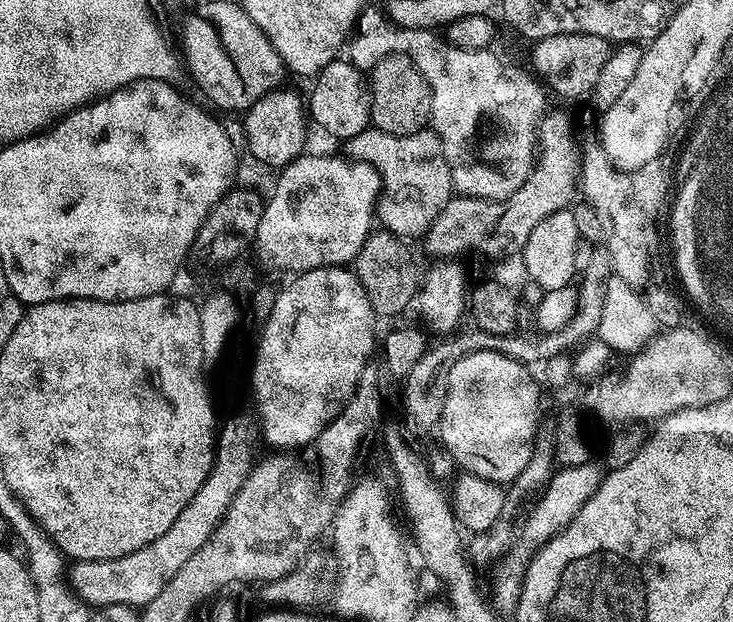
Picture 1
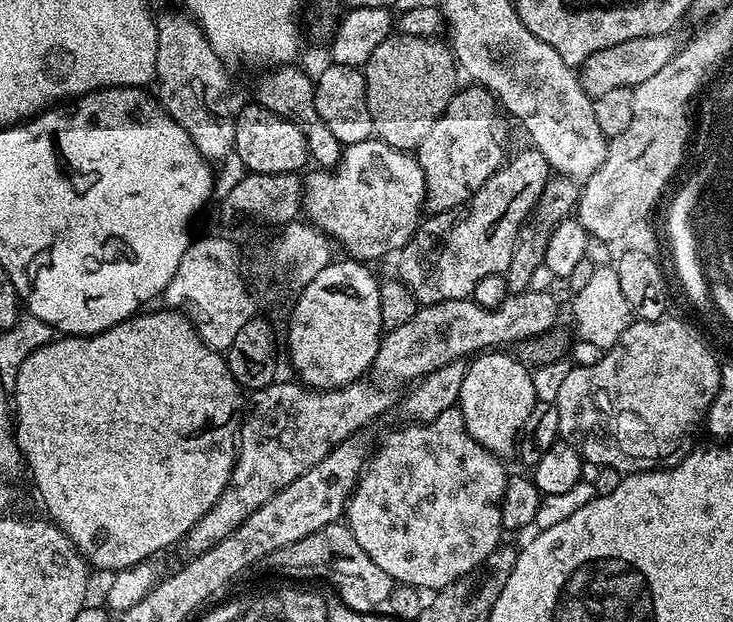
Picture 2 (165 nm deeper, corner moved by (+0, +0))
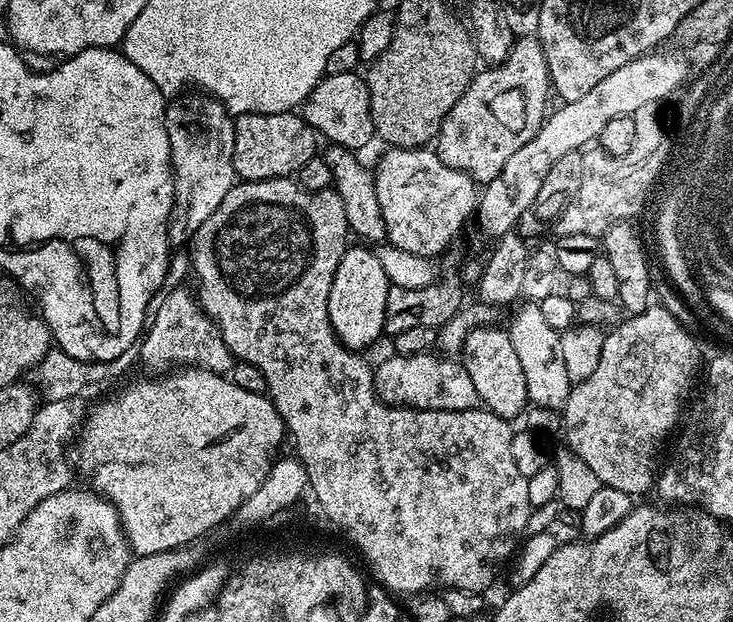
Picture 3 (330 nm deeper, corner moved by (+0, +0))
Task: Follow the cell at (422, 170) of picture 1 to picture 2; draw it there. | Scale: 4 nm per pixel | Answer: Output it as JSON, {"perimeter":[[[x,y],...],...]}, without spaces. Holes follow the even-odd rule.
{"perimeter":[[[469,87],[457,91],[448,109],[434,122],[430,134],[422,138],[414,152],[424,175],[424,203],[432,214],[467,204],[506,160],[504,144],[500,141],[500,120],[496,117],[496,96],[485,88]]]}

